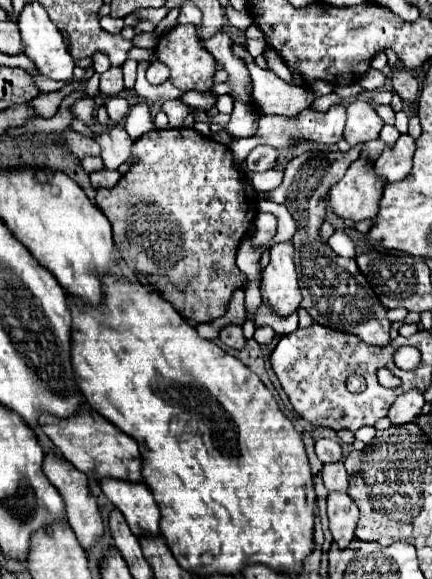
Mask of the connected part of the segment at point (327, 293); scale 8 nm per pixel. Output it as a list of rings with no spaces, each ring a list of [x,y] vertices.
[[[361,145],[351,147],[347,153],[339,149],[329,151],[305,151],[303,155],[291,159],[285,167],[283,183],[269,191],[269,193],[257,193],[259,199],[285,203],[285,207],[291,211],[293,219],[299,223],[297,233],[293,235],[295,243],[295,263],[299,263],[299,285],[303,293],[301,307],[313,317],[315,323],[353,333],[367,345],[385,347],[391,343],[389,329],[391,321],[387,319],[387,309],[381,305],[379,297],[359,271],[355,259],[343,259],[337,257],[327,243],[321,243],[319,239],[319,227],[325,219],[325,197],[327,191],[345,175],[347,167],[361,155]]]

